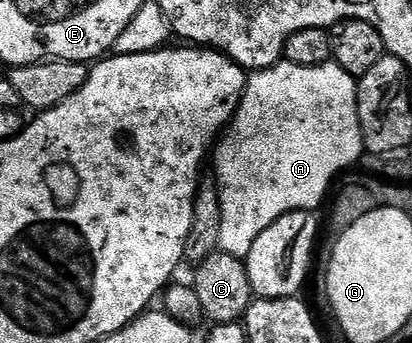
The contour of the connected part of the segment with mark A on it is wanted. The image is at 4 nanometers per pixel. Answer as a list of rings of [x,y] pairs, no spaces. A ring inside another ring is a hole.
[[[284,59],[278,61],[269,69],[258,69],[248,74],[245,83],[245,94],[241,96],[237,113],[215,149],[215,157],[217,153],[215,180],[217,186],[221,189],[221,206],[223,207],[223,224],[219,227],[220,252],[244,259],[251,251],[251,243],[255,243],[255,239],[259,239],[259,235],[263,235],[263,231],[267,231],[267,227],[271,227],[271,223],[275,223],[275,219],[279,219],[288,213],[316,210],[315,207],[324,199],[325,192],[328,191],[329,184],[333,181],[333,176],[340,169],[345,169],[348,165],[355,164],[356,161],[358,164],[362,160],[361,124],[357,118],[357,82],[358,78],[352,77],[347,71],[343,71],[343,67],[339,67],[335,63],[303,67]]]

